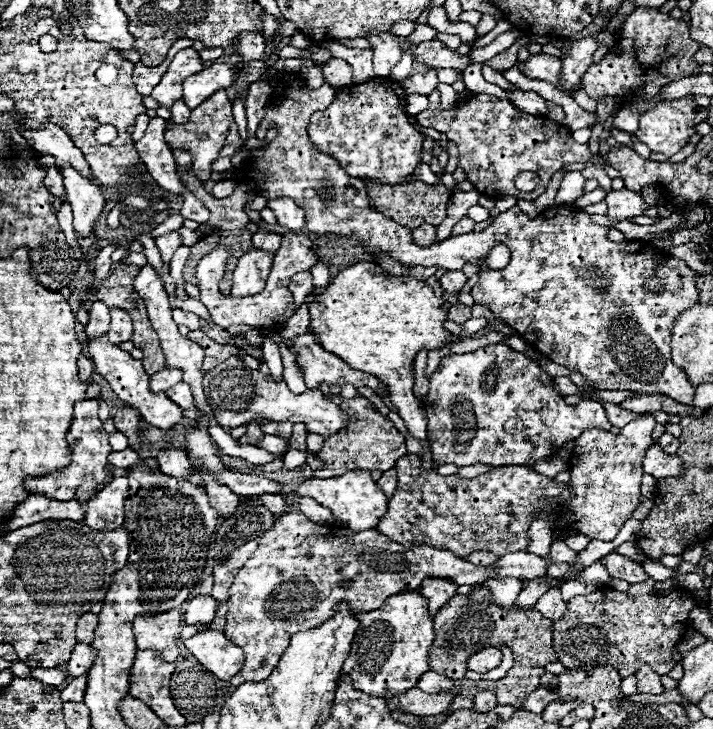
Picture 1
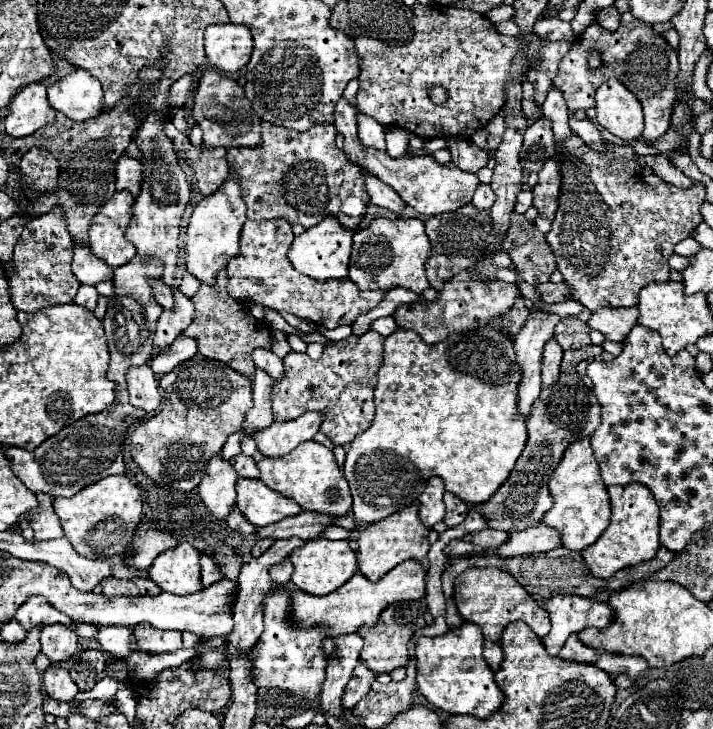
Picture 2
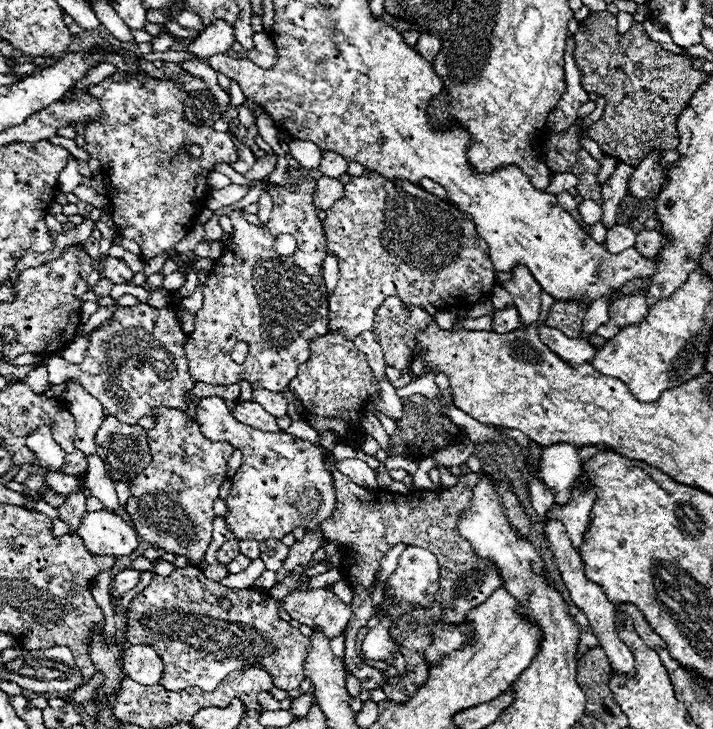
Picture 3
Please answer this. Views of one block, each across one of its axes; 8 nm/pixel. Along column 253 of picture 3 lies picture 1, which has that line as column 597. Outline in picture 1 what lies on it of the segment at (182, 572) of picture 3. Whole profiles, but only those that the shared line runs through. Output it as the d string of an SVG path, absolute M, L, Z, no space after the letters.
M600 588L586 596L574 596L564 616L554 622L552 644L556 658L568 670L612 666L626 678L636 674L642 664L648 664L664 676L674 668L674 644L692 628L688 620L692 608L696 608L696 600L680 588L668 594L644 596L628 596L612 588Z

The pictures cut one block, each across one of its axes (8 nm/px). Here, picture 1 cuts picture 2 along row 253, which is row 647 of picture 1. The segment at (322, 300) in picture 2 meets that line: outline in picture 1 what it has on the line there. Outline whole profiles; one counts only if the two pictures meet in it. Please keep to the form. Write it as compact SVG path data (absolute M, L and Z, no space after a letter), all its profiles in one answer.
M290 510L282 514L274 526L262 534L258 550L246 560L246 564L238 570L228 588L228 614L224 634L232 640L232 644L244 650L244 668L238 672L246 682L266 680L270 672L278 666L280 656L288 648L290 636L302 630L310 630L320 626L324 620L334 616L334 610L344 600L350 604L354 612L370 612L380 608L388 596L398 592L406 592L410 588L420 588L422 580L428 576L448 578L456 584L482 584L488 578L538 578L546 576L550 564L556 562L574 562L576 552L570 550L564 542L552 544L550 558L534 556L530 552L510 552L494 562L494 566L474 566L450 550L438 550L434 546L410 546L404 548L402 544L390 540L388 536L380 534L378 530L362 530L354 532L350 528L336 528L336 526L320 526L310 522L300 510Z

